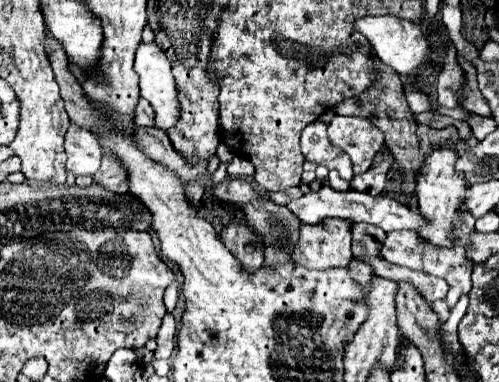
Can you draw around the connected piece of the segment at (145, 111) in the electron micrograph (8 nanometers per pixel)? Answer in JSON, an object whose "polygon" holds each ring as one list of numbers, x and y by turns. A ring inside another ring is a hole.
{"polygon":[[140,98,138,104,134,106,134,120,138,122,138,126,152,126,154,124,154,112,148,100]]}

